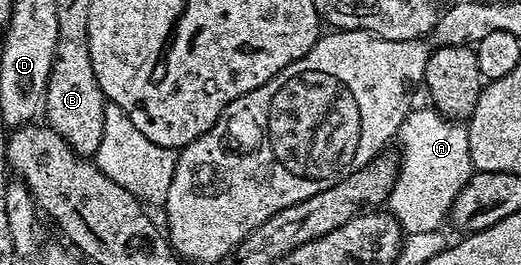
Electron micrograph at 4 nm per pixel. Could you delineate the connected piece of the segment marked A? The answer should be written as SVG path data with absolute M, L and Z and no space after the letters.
M422 108L409 111L398 133L398 144L402 146L400 153L399 176L395 180L394 190L391 191L386 204L389 213L395 217L401 229L408 235L428 234L434 231L451 213L454 198L464 188L466 182L474 174L472 159L469 152L468 129L465 125L452 121L441 115L435 109Z

